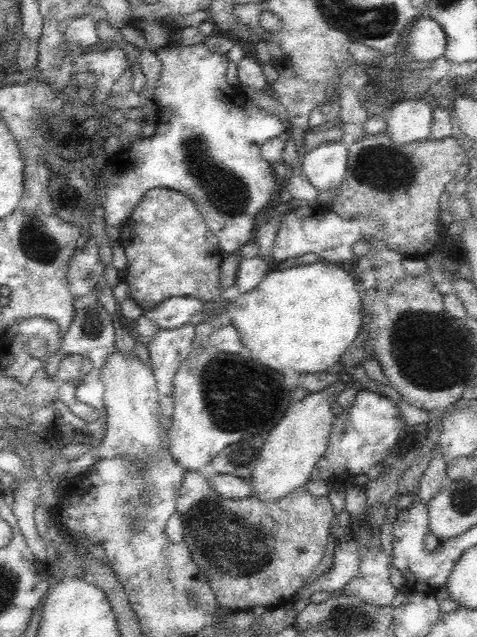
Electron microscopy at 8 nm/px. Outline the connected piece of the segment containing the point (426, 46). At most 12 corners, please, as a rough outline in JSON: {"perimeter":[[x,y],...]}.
{"perimeter":[[428,16],[412,23],[408,37],[414,60],[444,56],[442,26]]}

